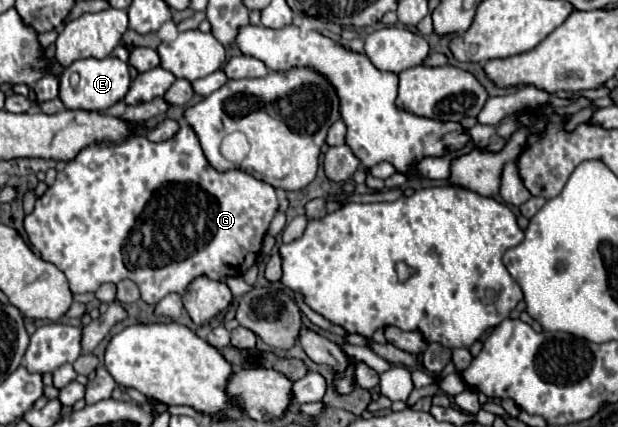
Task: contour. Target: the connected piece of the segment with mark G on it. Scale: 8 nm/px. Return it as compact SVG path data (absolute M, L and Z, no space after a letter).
M183 124L179 134L175 138L167 140L167 142L149 142L145 136L135 136L135 138L127 138L123 144L97 142L97 144L87 146L85 150L79 152L79 156L73 162L65 164L65 170L57 174L57 180L53 182L53 186L49 186L45 190L45 194L35 202L33 212L27 214L25 220L23 220L23 228L27 232L27 238L29 238L31 246L35 250L39 250L41 258L55 264L61 272L65 272L73 294L95 292L105 282L117 284L117 282L129 278L137 284L137 288L141 292L141 300L145 300L147 304L157 304L161 298L165 298L171 292L183 294L185 288L191 284L191 280L195 280L199 276L207 276L211 280L221 280L221 278L227 278L227 276L237 276L237 270L239 270L239 274L247 272L255 264L255 260L261 252L263 238L269 230L269 224L271 224L273 216L277 214L277 210L279 210L279 202L277 202L277 196L275 196L275 188L271 184L261 182L261 180L257 180L251 174L241 172L241 170L217 172L207 162L203 150L201 150L201 144L197 140L197 134L187 124Z

